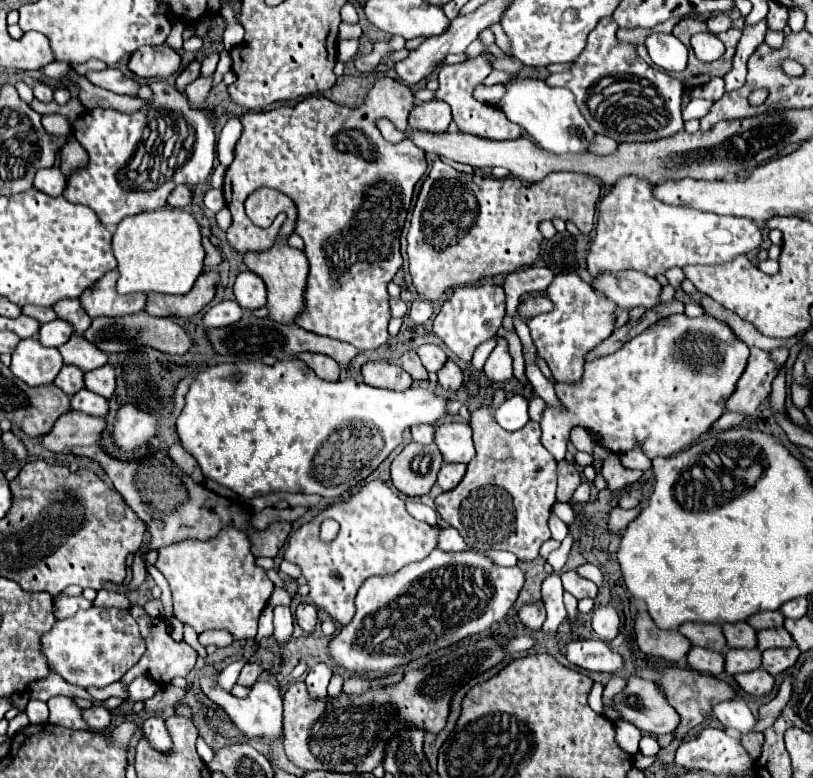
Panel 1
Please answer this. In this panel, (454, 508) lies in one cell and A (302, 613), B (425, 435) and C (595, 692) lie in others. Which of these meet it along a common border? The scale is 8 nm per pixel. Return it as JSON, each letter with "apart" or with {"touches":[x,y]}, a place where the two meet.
{"A":"apart","B":"apart","C":"apart"}

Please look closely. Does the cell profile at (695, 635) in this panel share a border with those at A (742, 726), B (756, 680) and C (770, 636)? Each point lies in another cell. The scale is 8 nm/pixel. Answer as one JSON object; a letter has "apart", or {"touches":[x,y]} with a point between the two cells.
{"A":"apart","B":"apart","C":"apart"}

